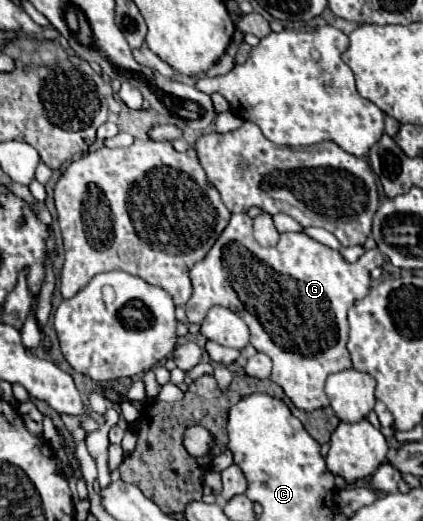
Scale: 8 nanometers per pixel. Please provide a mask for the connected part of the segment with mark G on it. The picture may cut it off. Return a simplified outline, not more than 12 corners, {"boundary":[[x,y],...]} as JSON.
{"boundary":[[233,215],[191,269],[189,323],[235,311],[297,409],[351,369],[357,263],[305,233]]}

